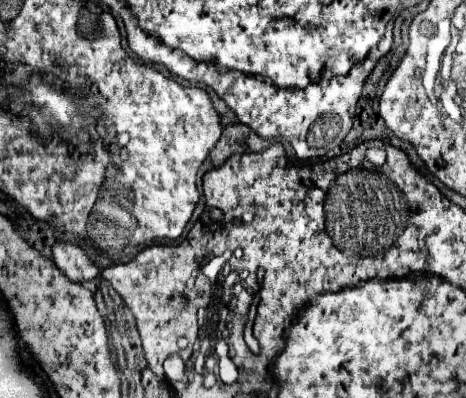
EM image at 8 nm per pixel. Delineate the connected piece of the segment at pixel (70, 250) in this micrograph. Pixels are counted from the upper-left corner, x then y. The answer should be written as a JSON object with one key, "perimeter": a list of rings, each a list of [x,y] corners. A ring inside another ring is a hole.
{"perimeter":[[[64,242],[64,244],[54,244],[54,262],[56,266],[72,278],[72,282],[84,282],[92,280],[100,274],[100,268],[78,248],[76,244]]]}

